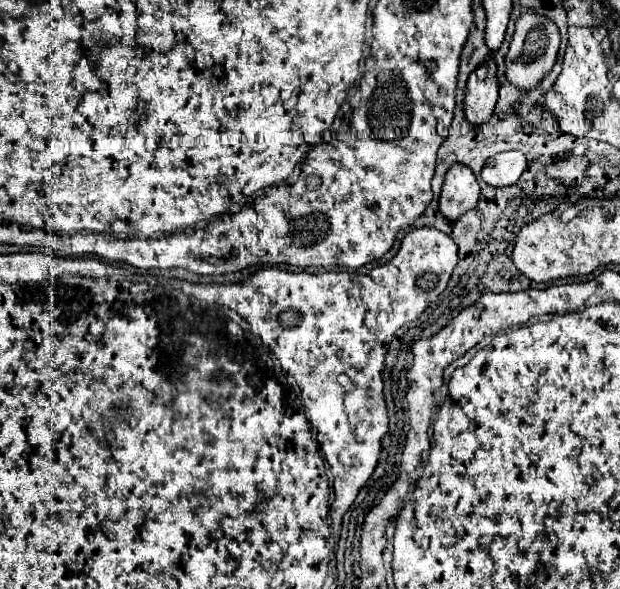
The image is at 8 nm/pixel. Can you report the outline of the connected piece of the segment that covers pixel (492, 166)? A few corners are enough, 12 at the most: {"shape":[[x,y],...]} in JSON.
{"shape":[[525,154],[491,156],[481,176],[489,186],[511,186],[527,168]]}

